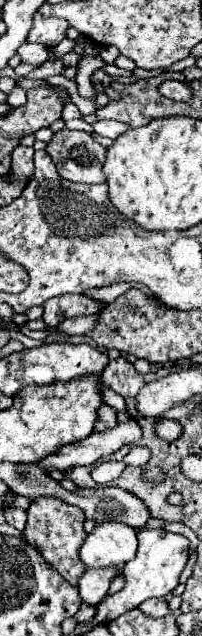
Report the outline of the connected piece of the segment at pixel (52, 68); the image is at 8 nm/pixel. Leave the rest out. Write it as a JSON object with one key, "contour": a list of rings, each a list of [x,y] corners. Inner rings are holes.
{"contour":[[[61,59],[55,61],[46,61],[38,68],[30,72],[27,77],[29,79],[47,79],[51,76],[62,75],[64,64]]]}

